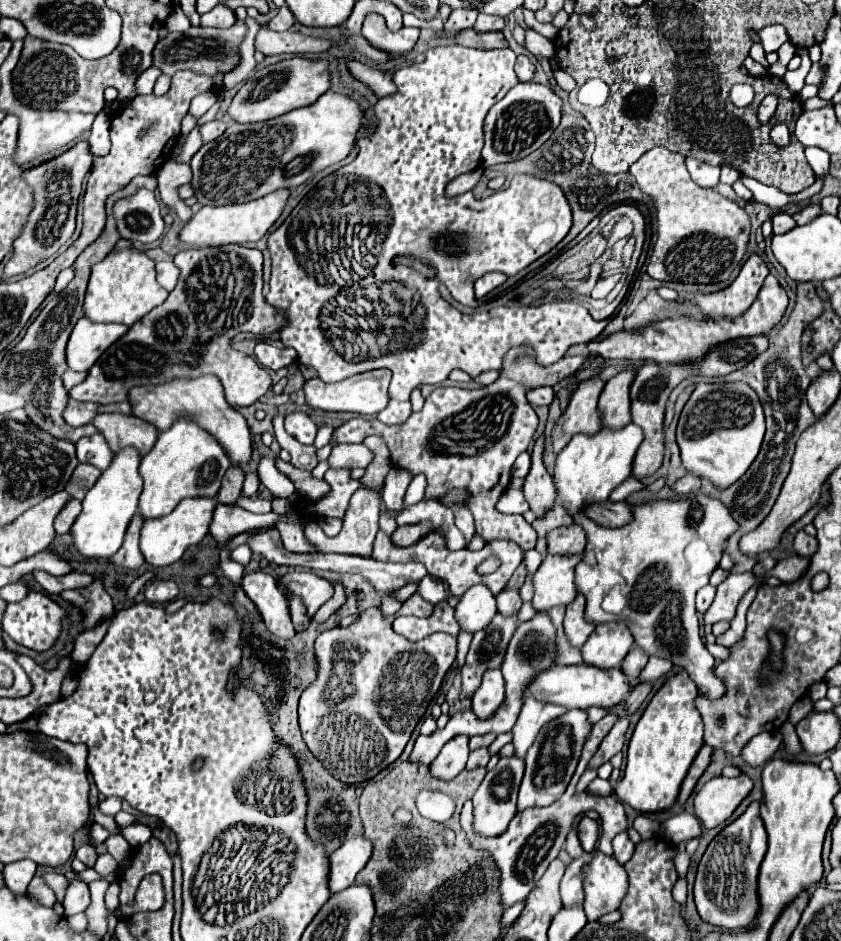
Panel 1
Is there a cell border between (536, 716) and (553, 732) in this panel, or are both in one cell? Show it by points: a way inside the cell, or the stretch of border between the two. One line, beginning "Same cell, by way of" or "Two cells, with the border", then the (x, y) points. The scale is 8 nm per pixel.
Two cells, with the border (524, 759), (527, 755), (527, 750), (535, 743), (535, 738), (541, 731), (541, 728), (556, 717), (566, 714), (568, 709)

